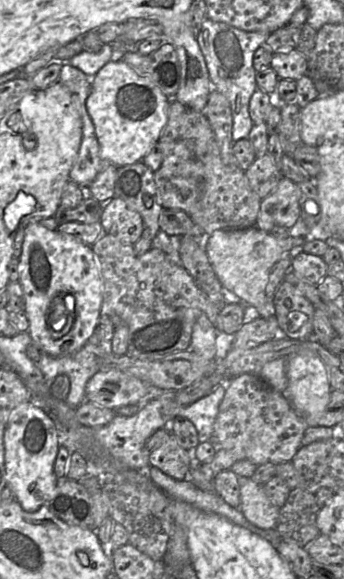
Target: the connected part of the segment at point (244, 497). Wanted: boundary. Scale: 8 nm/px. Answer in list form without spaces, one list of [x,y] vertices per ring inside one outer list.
[[[239,477],[239,509],[245,518],[254,526],[263,529],[274,529],[278,522],[279,508],[266,495],[263,485],[255,483],[249,477]]]

